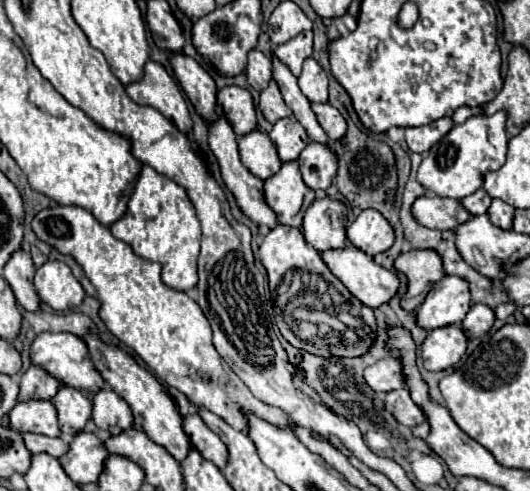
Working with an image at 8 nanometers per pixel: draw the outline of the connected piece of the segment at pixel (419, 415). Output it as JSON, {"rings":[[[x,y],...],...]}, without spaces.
{"rings":[[[407,388],[403,390],[393,390],[385,396],[385,408],[397,418],[397,422],[413,428],[413,426],[419,426],[423,424],[427,418],[425,418],[425,412],[411,400],[411,394]]]}

